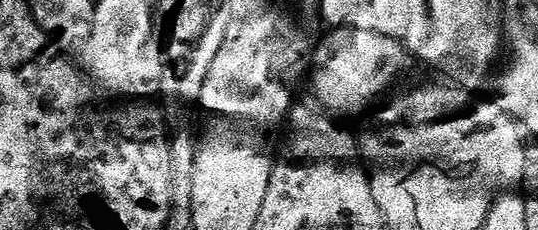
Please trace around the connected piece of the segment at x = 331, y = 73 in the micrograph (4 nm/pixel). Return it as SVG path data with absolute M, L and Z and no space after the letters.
M331 27L315 45L315 54L309 66L309 81L311 77L314 100L326 112L340 118L355 117L365 112L394 81L401 80L410 65L413 65L411 54L401 41L394 41L389 35Z

